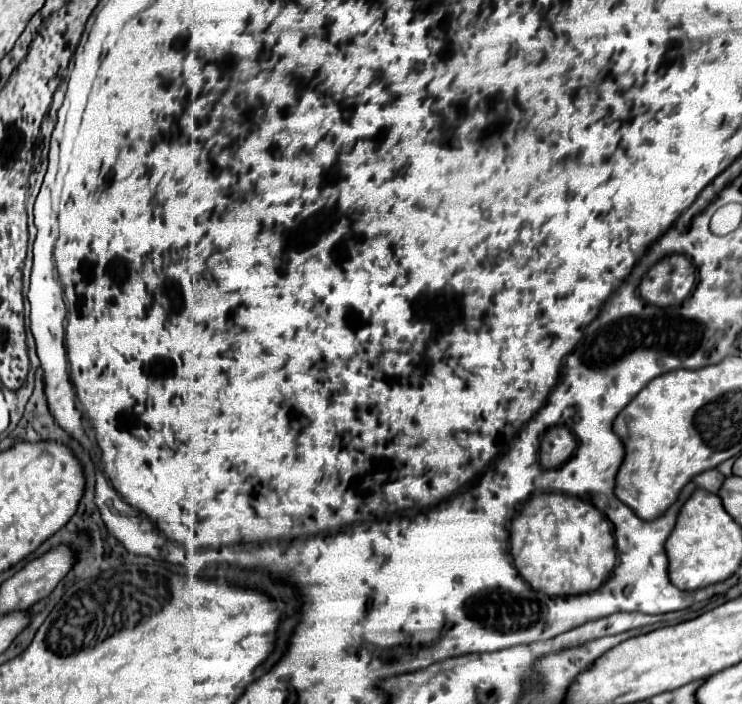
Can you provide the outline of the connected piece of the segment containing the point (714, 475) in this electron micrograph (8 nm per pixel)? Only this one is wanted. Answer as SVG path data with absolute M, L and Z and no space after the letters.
M709 469L709 471L703 471L699 475L693 477L693 483L705 491L711 491L711 493L717 493L721 483L723 483L723 475L717 471L717 469Z

